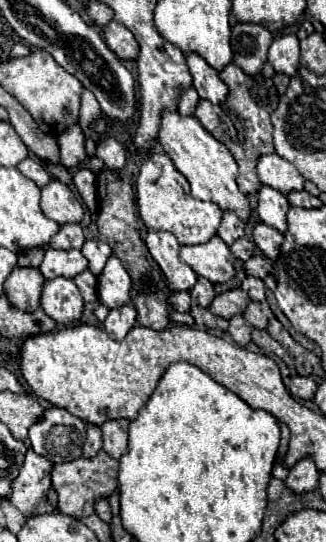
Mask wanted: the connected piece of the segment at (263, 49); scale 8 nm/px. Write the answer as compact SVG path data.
M235 24L231 30L233 62L249 76L263 70L267 62L267 50L273 42L273 34L259 24Z

